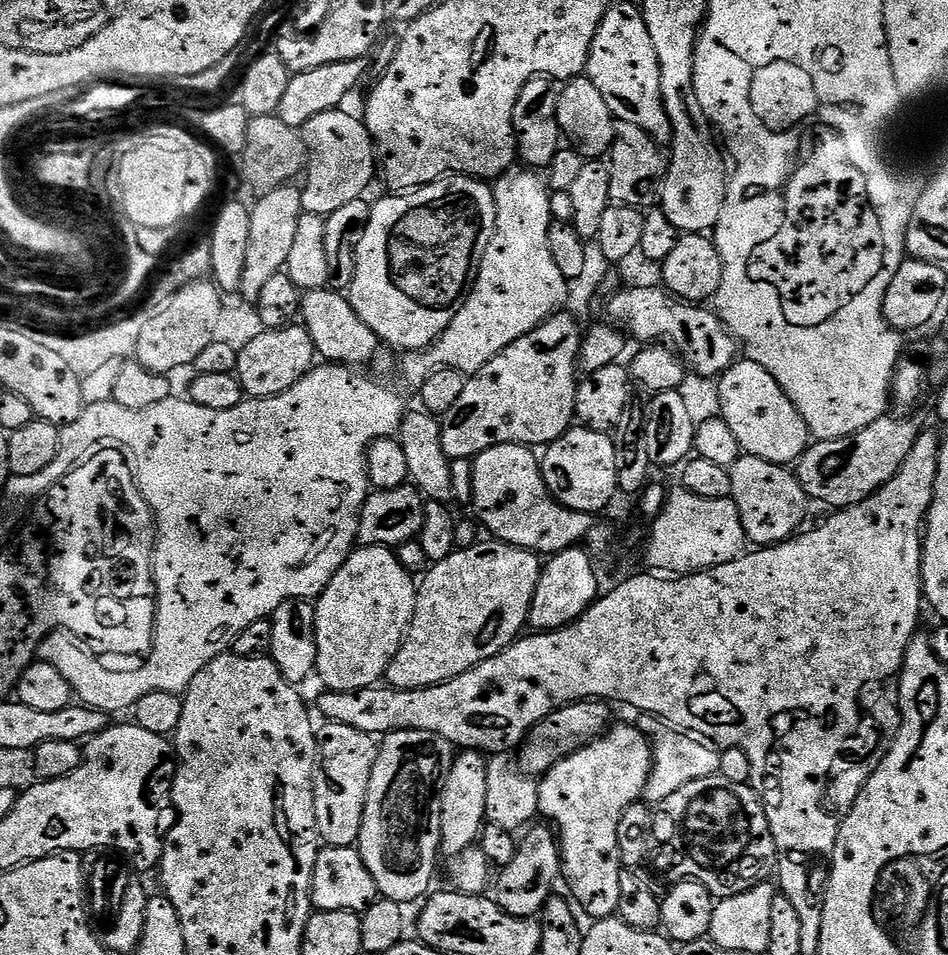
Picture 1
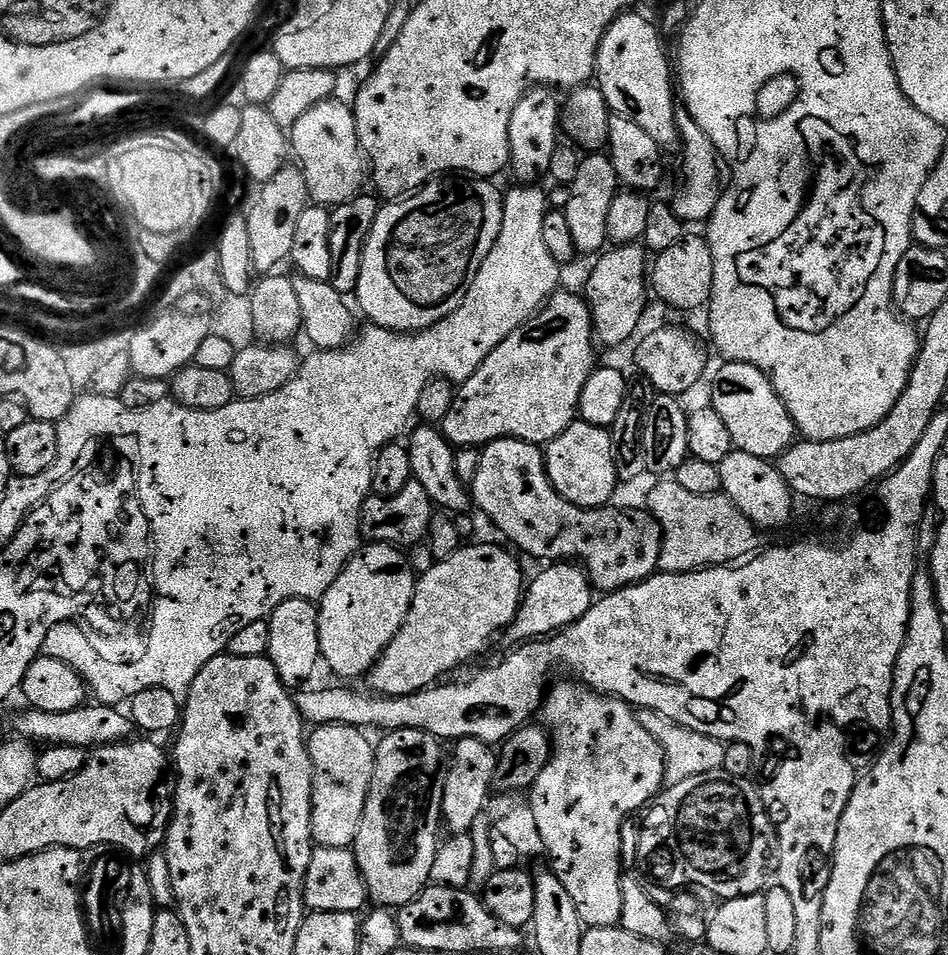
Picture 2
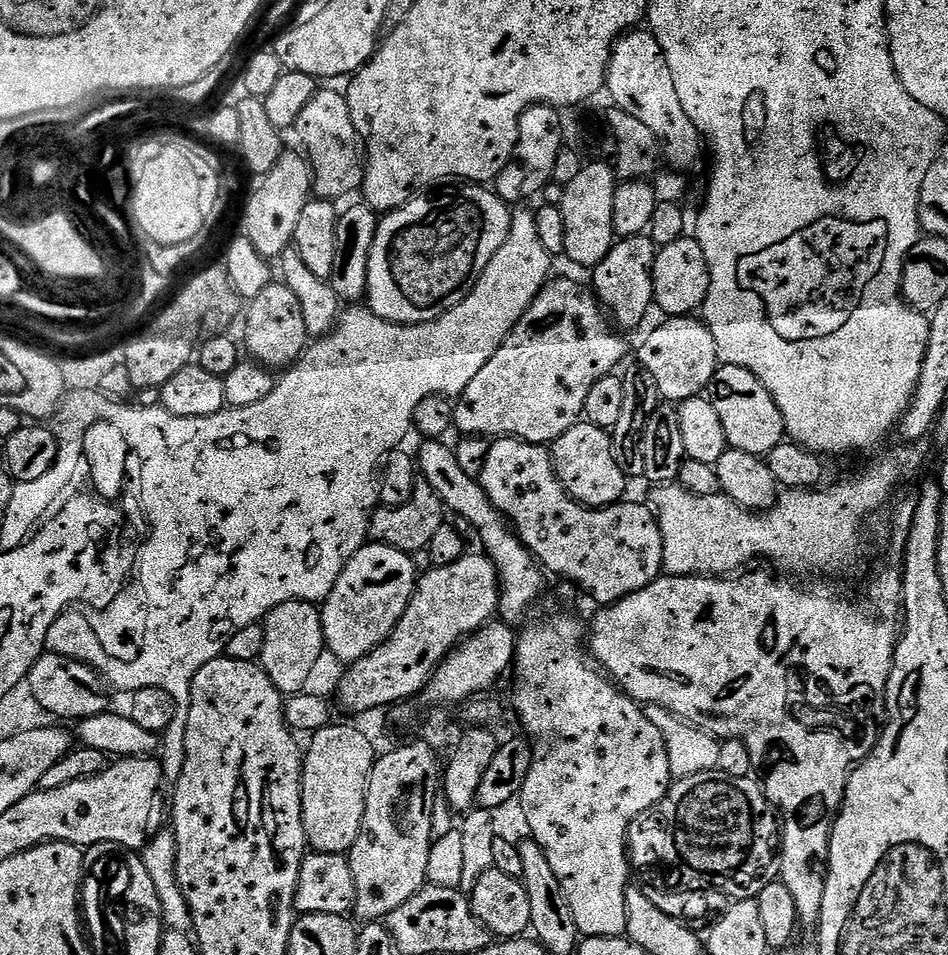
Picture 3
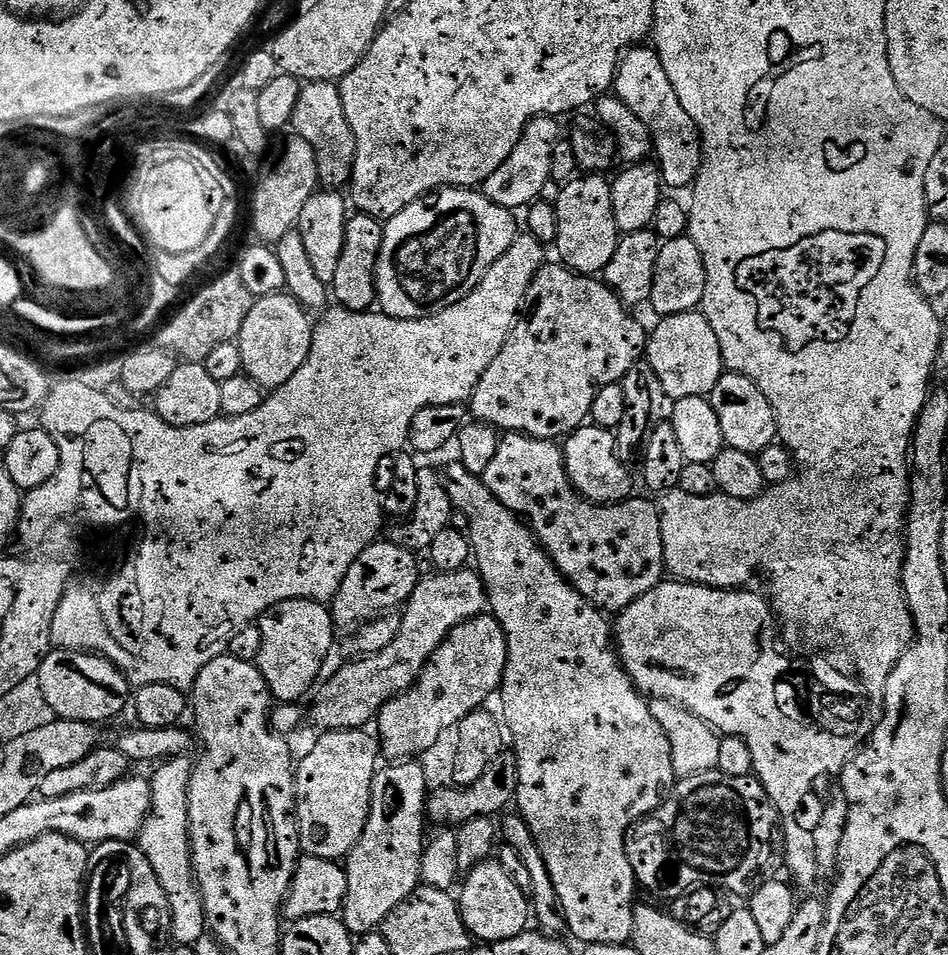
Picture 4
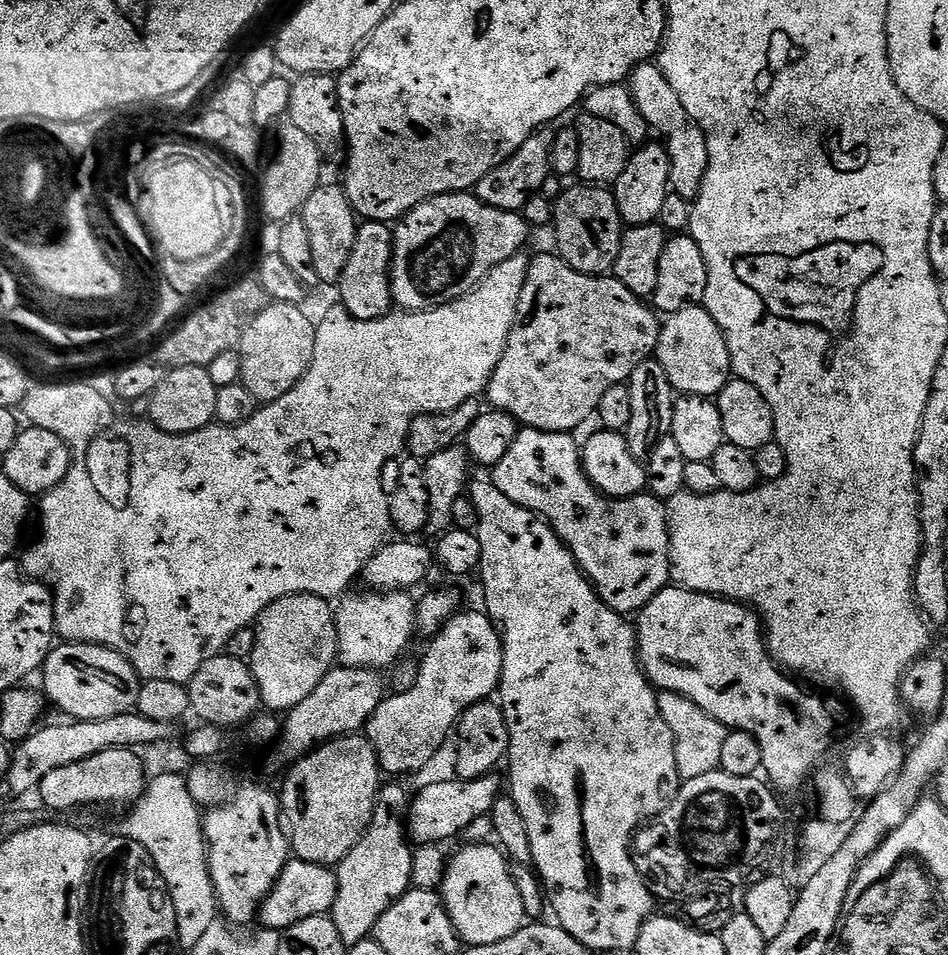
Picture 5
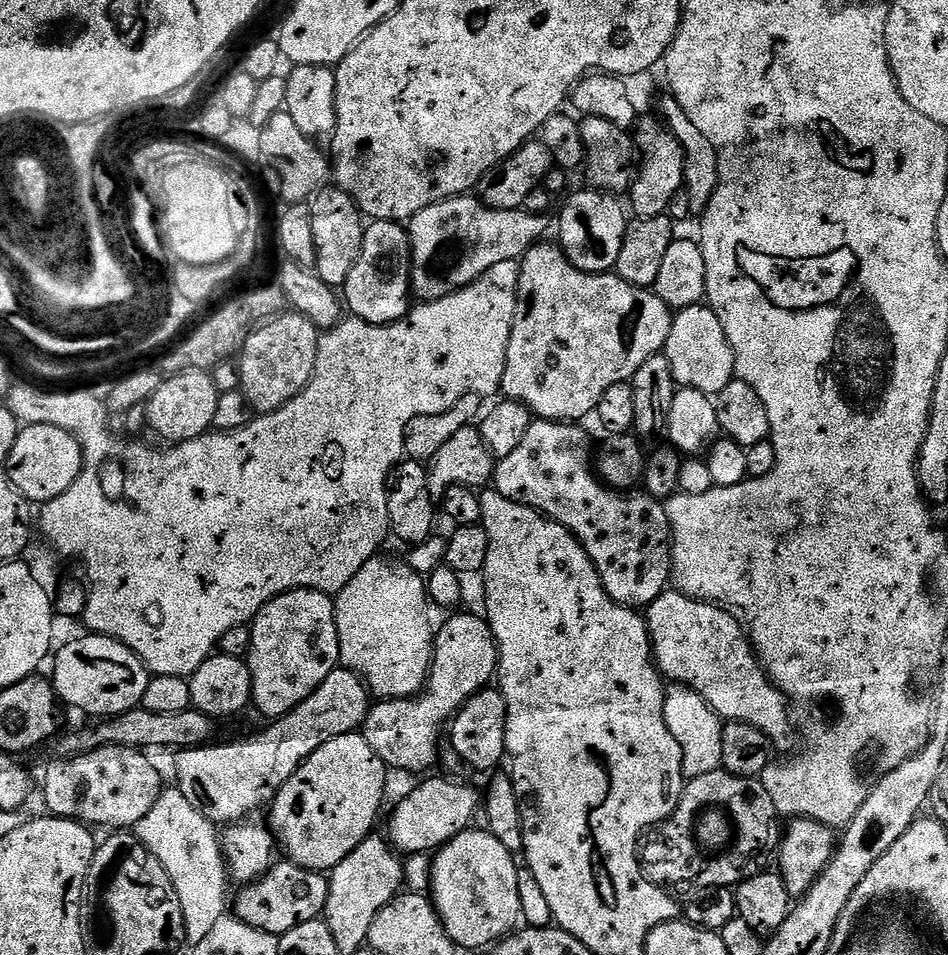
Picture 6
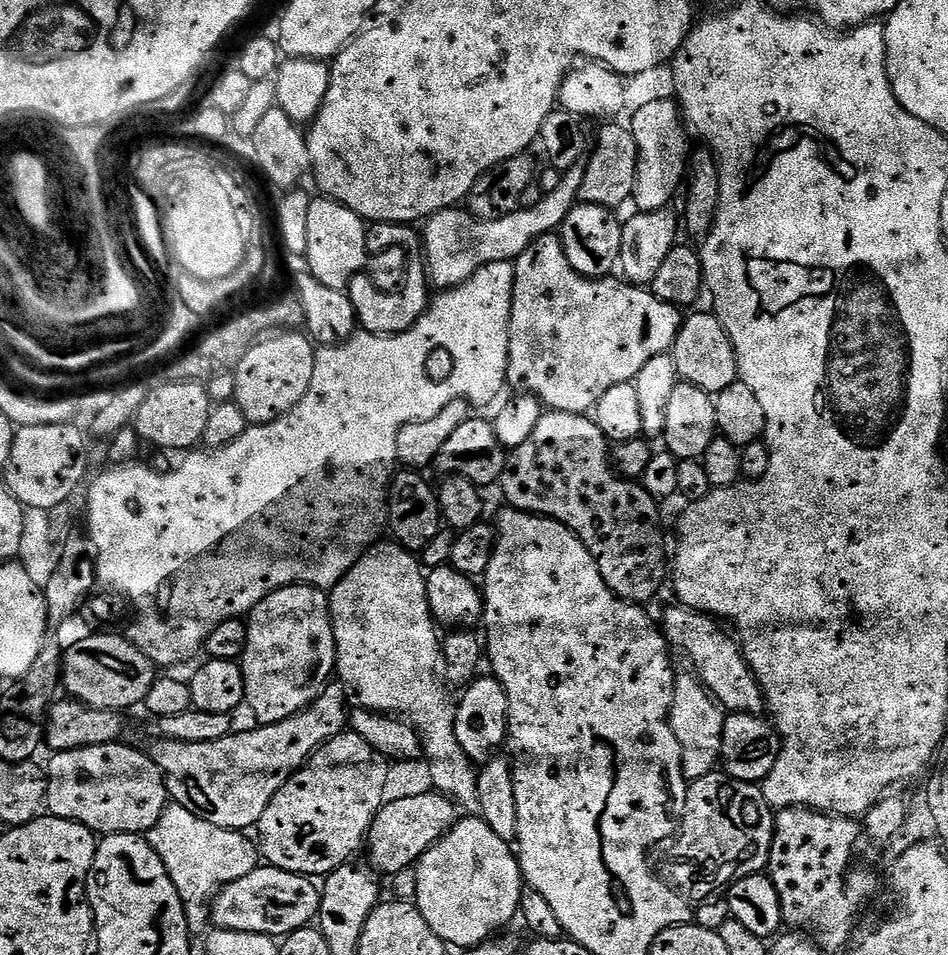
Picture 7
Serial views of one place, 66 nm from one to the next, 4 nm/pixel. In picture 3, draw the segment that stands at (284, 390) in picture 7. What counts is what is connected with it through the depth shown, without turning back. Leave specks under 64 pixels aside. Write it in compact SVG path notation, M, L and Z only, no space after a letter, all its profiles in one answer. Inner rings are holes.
M283 282L268 284L266 290L262 290L262 294L247 305L246 316L247 312L248 325L244 328L243 340L247 355L269 370L284 370L295 365L308 347L310 337L306 330L306 318L302 318L302 306L298 306L298 297L290 291L290 286Z

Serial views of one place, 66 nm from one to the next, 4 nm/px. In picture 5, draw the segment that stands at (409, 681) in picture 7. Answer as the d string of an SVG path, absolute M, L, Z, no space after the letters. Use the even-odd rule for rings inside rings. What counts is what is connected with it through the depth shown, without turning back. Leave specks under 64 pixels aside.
M405 591L347 595L336 608L337 659L345 668L384 670L392 665L416 635L416 602Z

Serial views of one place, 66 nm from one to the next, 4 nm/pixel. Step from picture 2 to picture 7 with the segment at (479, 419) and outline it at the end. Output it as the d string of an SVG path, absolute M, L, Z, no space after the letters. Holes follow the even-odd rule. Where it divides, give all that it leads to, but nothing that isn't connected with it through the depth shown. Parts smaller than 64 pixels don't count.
M561 237L538 238L514 262L512 321L508 327L508 384L517 393L537 396L553 412L588 414L610 386L635 381L638 370L650 358L671 353L682 323L681 309L662 302L647 287L629 284L623 278L588 279L572 268Z

